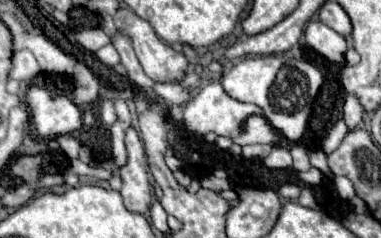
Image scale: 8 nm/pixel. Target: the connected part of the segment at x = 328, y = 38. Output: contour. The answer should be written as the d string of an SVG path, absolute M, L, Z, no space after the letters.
M314 19L306 25L306 43L318 51L320 55L324 55L328 61L332 63L340 63L344 61L344 53L346 53L346 39L342 35L338 35L334 29L330 29L328 25L324 25L322 21Z

